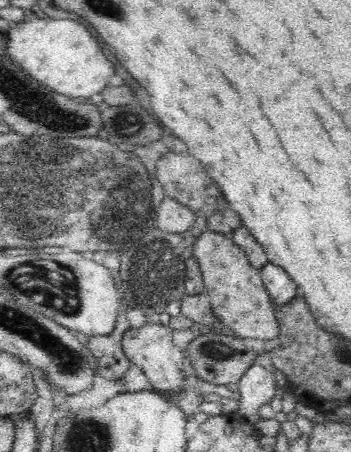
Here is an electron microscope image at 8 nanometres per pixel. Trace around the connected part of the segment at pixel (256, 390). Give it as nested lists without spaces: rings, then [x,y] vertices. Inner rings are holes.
[[[253,364],[238,381],[240,403],[234,411],[249,423],[255,424],[259,419],[258,410],[276,397],[276,382],[271,367]]]

